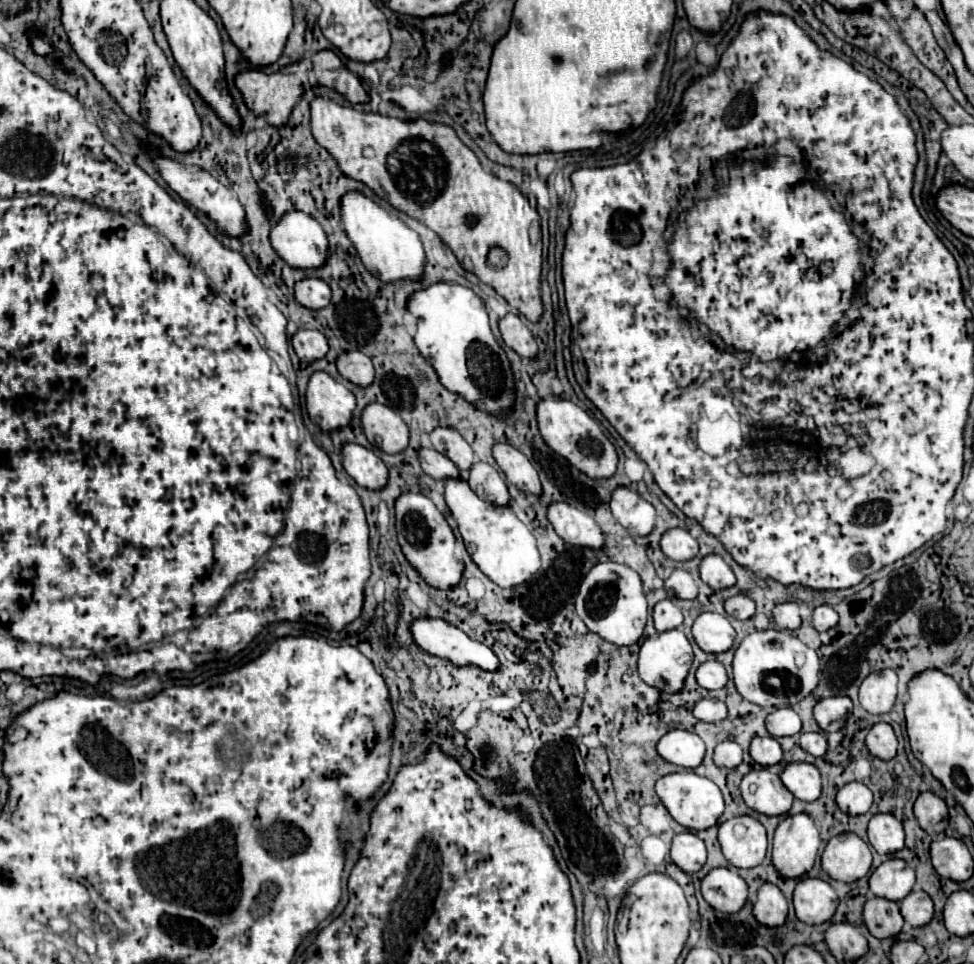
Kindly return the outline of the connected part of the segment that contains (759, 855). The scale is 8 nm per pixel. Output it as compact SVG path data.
M740 815L724 821L718 827L718 841L724 857L734 867L750 869L766 857L766 829L752 815Z

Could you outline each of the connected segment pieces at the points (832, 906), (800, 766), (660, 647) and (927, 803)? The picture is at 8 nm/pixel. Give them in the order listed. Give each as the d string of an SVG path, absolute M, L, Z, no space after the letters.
M802 877L794 889L796 917L808 925L828 921L838 907L838 895L830 883L822 879Z
M792 761L784 767L780 773L780 779L784 787L802 801L814 801L820 797L822 783L820 783L820 773L812 763L804 761Z
M670 629L670 631L644 639L638 653L638 673L644 683L656 689L662 689L666 693L676 693L682 689L682 683L684 683L684 677L688 675L692 659L694 659L692 645L686 639L686 635L680 629Z
M924 791L918 795L916 803L914 803L914 815L920 823L920 827L928 833L928 835L938 835L946 829L948 823L942 823L948 819L948 807L946 803L930 793L930 791Z

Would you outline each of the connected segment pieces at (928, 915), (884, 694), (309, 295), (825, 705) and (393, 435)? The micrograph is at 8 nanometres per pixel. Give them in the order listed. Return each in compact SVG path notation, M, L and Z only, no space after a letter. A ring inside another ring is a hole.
M914 889L900 901L900 913L912 927L926 925L934 915L934 903L922 889Z
M892 669L870 673L860 685L860 705L872 715L890 711L896 701L896 683L898 677Z
M306 277L300 279L294 285L296 301L308 309L322 309L330 303L330 287L326 281L318 277Z
M826 697L816 703L814 719L818 721L822 731L834 733L834 731L842 729L850 711L852 711L850 697Z
M370 403L364 407L362 431L372 445L378 445L384 453L400 453L408 445L408 429L402 417L382 403ZM374 435L380 435L380 443L374 441Z

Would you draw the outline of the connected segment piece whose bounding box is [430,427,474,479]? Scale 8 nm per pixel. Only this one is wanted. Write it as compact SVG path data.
M436 427L430 433L430 441L436 451L440 451L442 455L446 455L456 463L460 475L466 479L470 465L474 465L474 451L466 443L466 439L452 427Z

